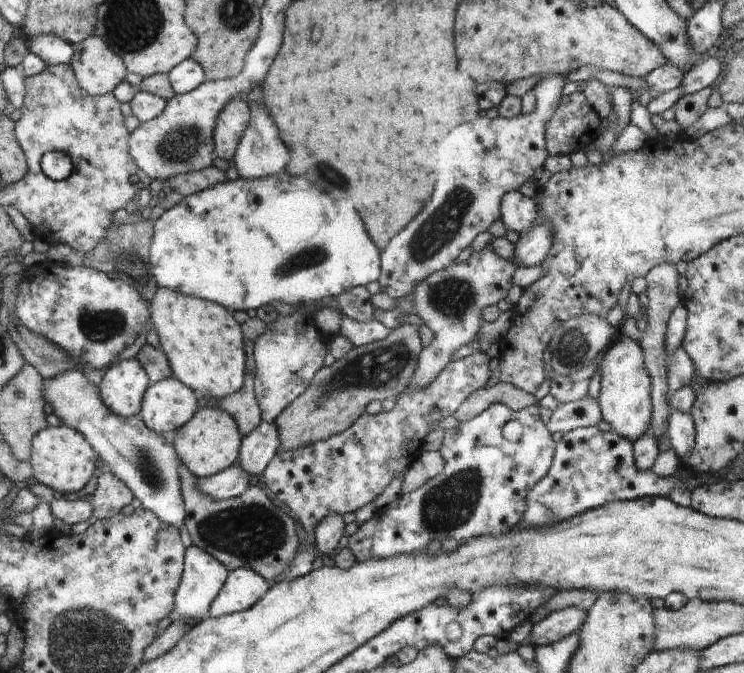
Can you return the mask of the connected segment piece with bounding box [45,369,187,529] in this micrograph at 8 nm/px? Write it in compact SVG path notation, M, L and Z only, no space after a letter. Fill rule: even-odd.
M69 370L54 378L46 379L46 382L46 398L55 413L63 420L64 425L79 430L92 443L104 460L106 471L112 472L116 478L127 483L143 508L152 511L162 522L175 526L177 529L186 524L186 503L183 501L182 475L179 474L182 459L175 451L173 444L168 443L156 431L149 429L139 415L123 417L112 411L104 402L101 388L89 379L84 370Z

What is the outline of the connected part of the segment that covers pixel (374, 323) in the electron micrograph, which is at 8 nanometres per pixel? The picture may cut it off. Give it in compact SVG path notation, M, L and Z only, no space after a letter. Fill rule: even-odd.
M342 316L340 332L354 347L359 347L374 341L382 340L392 331L376 319L363 323Z

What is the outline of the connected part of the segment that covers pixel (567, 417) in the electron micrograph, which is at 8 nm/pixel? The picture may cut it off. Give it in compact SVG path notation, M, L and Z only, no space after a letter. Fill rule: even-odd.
M586 395L577 401L558 403L546 425L552 434L554 432L566 434L572 429L597 426L600 420L603 418L597 398Z

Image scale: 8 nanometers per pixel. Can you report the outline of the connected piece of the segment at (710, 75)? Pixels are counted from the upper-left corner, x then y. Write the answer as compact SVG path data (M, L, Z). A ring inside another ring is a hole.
M712 52L703 56L699 65L694 65L682 79L679 89L682 95L691 95L703 88L710 87L721 76L724 65L715 58Z

